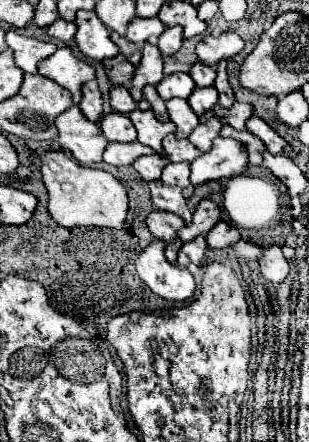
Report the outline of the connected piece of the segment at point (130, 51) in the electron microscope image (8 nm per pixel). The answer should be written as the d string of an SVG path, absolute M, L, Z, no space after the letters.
M112 32L110 34L110 38L118 44L118 48L120 48L120 52L128 58L128 62L132 62L134 66L138 66L140 64L140 58L142 58L142 50L134 44L134 42L128 42L128 38L124 38L124 36L120 36L120 34L116 34L116 32Z

